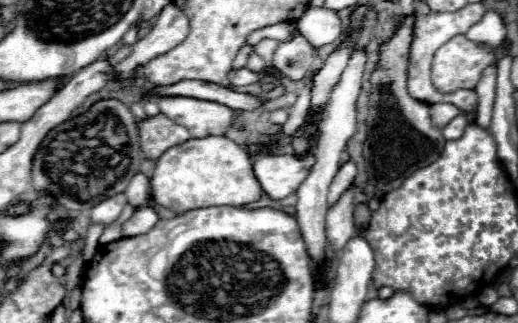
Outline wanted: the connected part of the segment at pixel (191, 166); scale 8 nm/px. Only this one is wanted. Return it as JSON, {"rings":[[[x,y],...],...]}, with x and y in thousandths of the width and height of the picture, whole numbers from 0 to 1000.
{"rings":[[[405,418],[398,430],[363,430],[324,461],[305,498],[293,542],[293,616],[297,628],[332,647],[336,659],[359,659],[367,647],[448,635],[467,641],[498,622],[510,591],[490,548],[486,492],[471,455],[440,424]]]}

